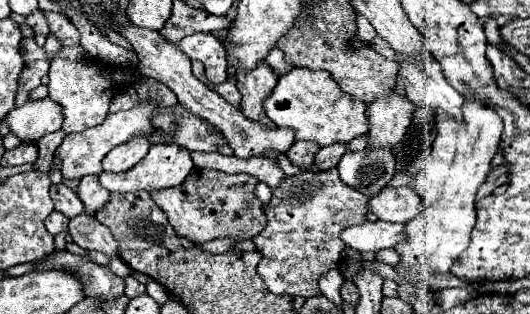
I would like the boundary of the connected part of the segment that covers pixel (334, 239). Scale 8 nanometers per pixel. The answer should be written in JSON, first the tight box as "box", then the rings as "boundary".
{"box":[253,168,369,298],"boundary":[[[337,168],[325,172],[299,172],[295,176],[285,176],[285,180],[277,188],[273,188],[271,200],[265,206],[265,216],[267,216],[265,230],[253,238],[255,248],[263,254],[257,266],[257,274],[273,294],[291,294],[303,298],[321,294],[319,278],[325,276],[329,270],[339,268],[343,262],[345,242],[339,238],[341,230],[345,230],[347,226],[363,224],[367,220],[367,212],[369,212],[369,198],[361,196],[361,192],[343,184]]]}

